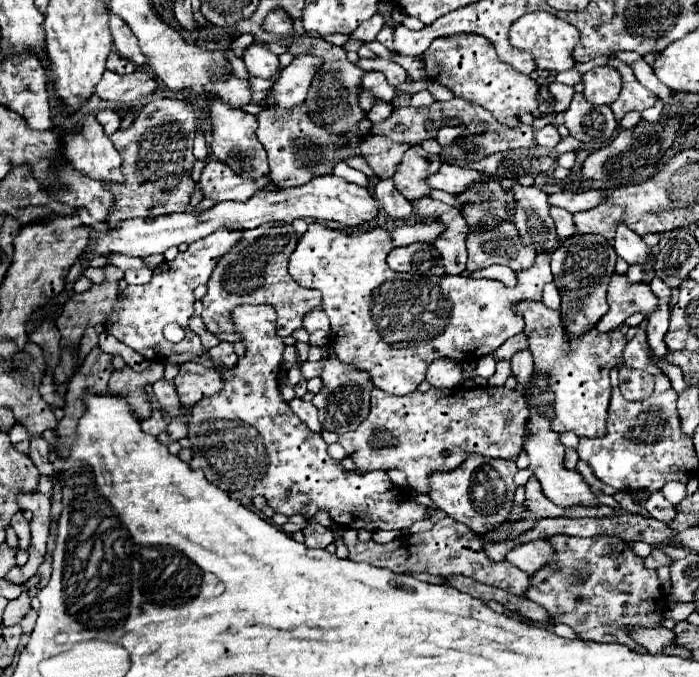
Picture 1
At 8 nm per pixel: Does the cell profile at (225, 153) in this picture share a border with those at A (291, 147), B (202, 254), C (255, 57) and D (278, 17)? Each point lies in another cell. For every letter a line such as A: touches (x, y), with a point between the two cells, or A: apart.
A: touches (262, 145)
B: apart
C: apart
D: apart

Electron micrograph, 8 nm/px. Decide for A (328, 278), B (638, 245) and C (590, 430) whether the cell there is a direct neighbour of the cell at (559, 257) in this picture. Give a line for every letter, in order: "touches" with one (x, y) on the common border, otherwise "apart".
A: touches (550, 267)
B: touches (614, 249)
C: touches (567, 330)

